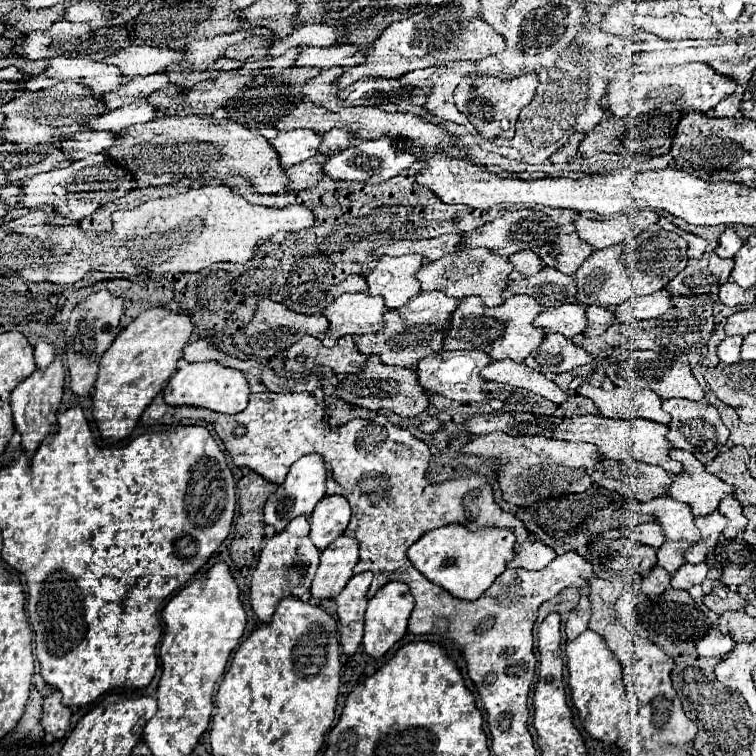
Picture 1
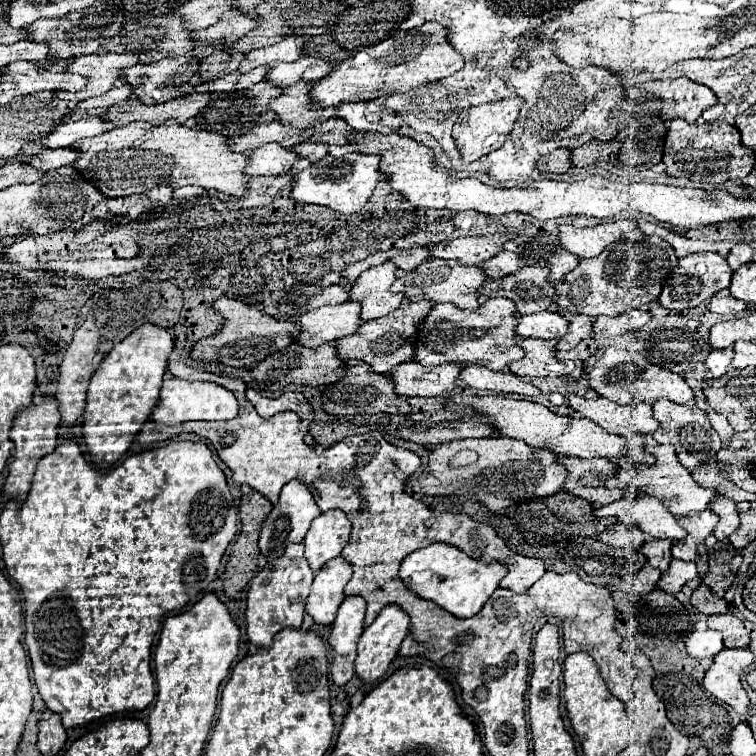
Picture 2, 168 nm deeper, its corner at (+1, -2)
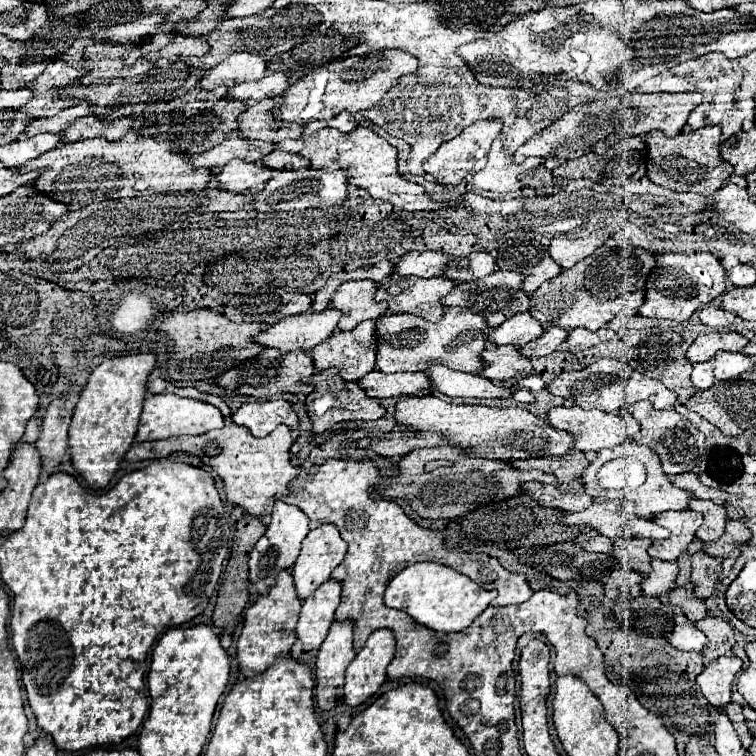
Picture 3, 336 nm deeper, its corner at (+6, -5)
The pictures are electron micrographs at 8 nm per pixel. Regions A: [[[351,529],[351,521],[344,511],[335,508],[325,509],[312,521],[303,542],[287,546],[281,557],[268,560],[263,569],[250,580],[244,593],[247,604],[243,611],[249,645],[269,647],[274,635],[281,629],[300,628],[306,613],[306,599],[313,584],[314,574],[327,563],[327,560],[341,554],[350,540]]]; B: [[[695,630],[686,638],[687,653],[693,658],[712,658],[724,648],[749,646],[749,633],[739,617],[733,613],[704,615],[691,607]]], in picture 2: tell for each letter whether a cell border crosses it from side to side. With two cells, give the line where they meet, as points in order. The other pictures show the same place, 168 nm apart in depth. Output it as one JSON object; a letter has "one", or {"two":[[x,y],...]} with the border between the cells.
{"A":{"two":[[302,542],[304,556],[310,568],[315,572]]},"B":{"two":[[708,616],[705,621],[706,624],[721,636],[724,647]]}}

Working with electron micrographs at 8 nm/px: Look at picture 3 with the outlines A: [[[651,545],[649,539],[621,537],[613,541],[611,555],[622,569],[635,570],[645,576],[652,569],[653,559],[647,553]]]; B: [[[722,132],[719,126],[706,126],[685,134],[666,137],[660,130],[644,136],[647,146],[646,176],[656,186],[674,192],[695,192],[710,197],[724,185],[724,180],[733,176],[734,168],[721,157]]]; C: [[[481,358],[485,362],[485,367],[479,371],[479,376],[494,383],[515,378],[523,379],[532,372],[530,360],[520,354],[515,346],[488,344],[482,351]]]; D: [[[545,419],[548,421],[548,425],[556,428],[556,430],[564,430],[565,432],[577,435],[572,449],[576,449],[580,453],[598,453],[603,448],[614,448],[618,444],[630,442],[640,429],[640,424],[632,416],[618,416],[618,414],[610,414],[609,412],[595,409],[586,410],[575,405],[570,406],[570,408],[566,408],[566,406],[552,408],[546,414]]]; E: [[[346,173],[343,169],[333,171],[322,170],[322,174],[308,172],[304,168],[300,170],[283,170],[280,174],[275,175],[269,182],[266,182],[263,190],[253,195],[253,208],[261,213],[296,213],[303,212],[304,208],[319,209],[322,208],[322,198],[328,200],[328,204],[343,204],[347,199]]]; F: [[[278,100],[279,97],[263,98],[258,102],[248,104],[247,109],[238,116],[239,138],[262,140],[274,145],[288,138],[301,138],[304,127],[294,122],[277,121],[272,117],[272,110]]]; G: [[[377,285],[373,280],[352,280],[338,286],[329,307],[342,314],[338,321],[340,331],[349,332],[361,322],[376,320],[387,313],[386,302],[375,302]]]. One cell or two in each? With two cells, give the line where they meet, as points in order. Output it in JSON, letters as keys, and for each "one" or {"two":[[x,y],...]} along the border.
{"A":"one","B":"one","C":"one","D":"one","E":"one","F":"one","G":"one"}

